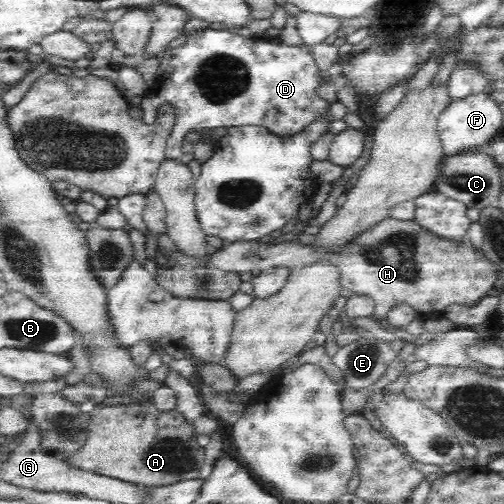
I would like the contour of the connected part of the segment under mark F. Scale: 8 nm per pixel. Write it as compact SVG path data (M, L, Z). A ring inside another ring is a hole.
M481 90L470 93L466 97L456 97L444 108L439 117L437 128L441 139L441 145L445 156L454 156L460 152L468 152L472 148L478 150L488 141L494 140L494 136L502 128L503 112L500 112L498 103L490 96L486 96Z

